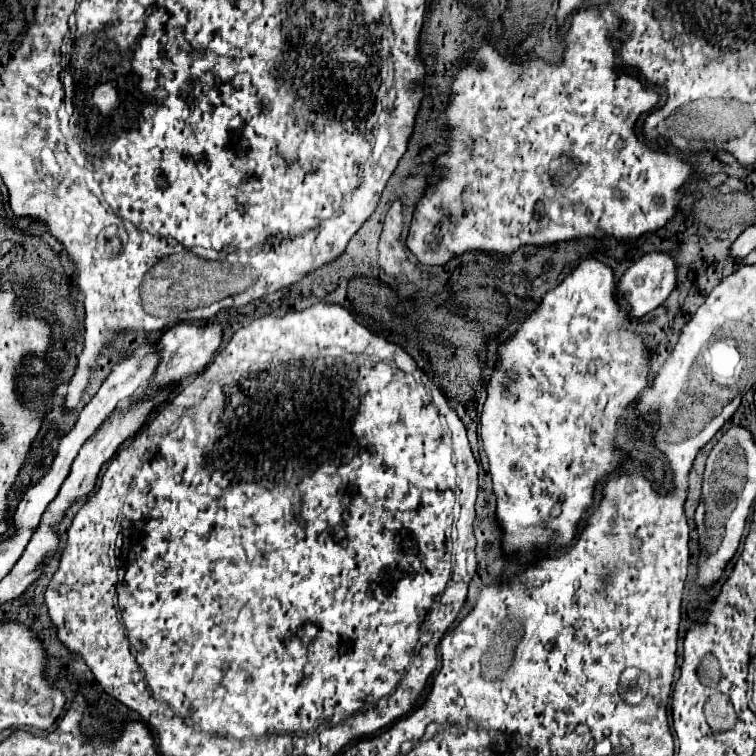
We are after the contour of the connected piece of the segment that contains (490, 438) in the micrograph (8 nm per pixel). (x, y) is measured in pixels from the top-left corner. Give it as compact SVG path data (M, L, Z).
M586 259L556 289L546 293L546 297L538 305L538 309L528 315L528 319L520 325L520 329L512 337L512 341L508 341L506 345L500 347L500 365L488 383L488 399L484 403L484 411L482 411L482 419L480 419L482 421L480 437L482 437L482 445L484 445L484 451L488 457L488 465L490 465L488 473L492 477L494 495L498 499L496 515L498 515L498 523L504 533L502 547L506 553L532 553L534 549L550 549L550 547L572 543L572 539L576 537L576 525L578 525L580 517L588 511L588 507L594 501L596 481L610 475L610 471L616 469L618 463L622 461L622 455L618 451L614 451L614 443L612 443L614 431L618 429L618 419L626 413L626 405L630 405L630 401L634 401L638 397L638 393L648 385L648 377L646 377L648 375L648 351L646 351L640 335L622 329L622 325L628 321L628 311L622 309L614 297L616 297L616 283L614 283L612 269L596 259Z

